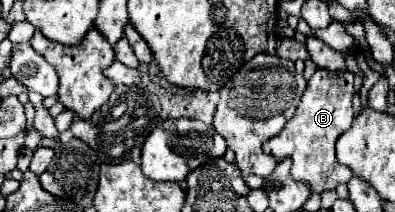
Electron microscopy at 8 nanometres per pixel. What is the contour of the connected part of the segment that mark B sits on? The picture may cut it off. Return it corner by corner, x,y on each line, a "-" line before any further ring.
319,68
307,82
307,90
301,96
295,116
285,124
285,128
277,136
273,136
271,140
263,144
263,150
275,156
277,160
285,156
291,158
293,160
291,176
295,180
307,182
311,190
317,194
323,190
335,190
337,184
349,182
353,178
351,170
347,170
347,166
339,164
335,158
335,142
345,130
351,128
351,122
355,116
353,80
355,80
355,74
351,70
331,72
331,70

